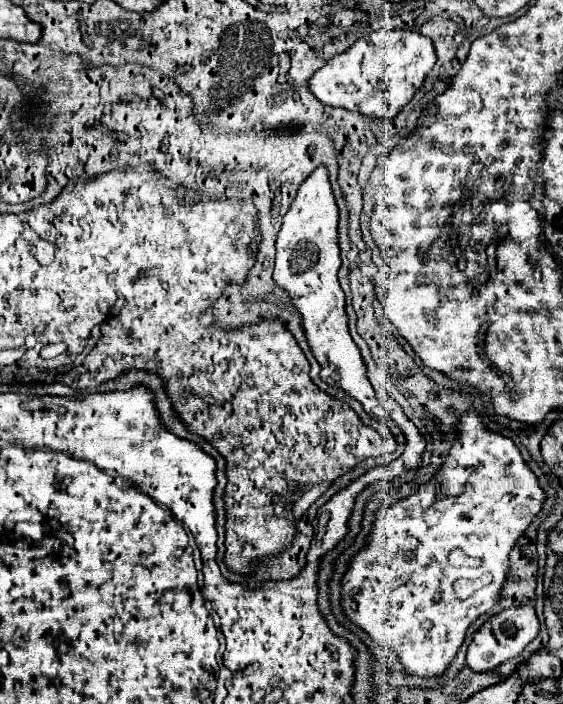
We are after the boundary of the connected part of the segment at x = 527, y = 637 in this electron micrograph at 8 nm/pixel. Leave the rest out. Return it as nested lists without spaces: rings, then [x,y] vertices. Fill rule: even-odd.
[[[511,607],[489,619],[473,637],[473,643],[467,651],[467,667],[477,673],[493,671],[501,663],[515,659],[523,653],[523,649],[539,635],[539,619],[535,615],[533,607]]]

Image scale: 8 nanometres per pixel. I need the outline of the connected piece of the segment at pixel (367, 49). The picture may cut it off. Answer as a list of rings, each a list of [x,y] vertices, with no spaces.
[[[381,29],[367,37],[357,39],[345,53],[335,55],[331,61],[327,61],[325,67],[321,67],[311,79],[309,89],[311,93],[323,103],[331,107],[343,107],[347,111],[361,113],[369,119],[387,119],[393,121],[399,111],[413,99],[413,95],[421,89],[421,85],[427,79],[427,73],[433,69],[437,57],[435,49],[429,37],[413,31],[393,31],[393,29]]]

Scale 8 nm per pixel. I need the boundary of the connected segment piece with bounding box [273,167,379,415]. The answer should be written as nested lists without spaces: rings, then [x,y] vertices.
[[[319,167],[299,187],[291,209],[283,217],[283,225],[277,235],[273,281],[287,291],[291,305],[301,315],[301,327],[317,363],[321,365],[321,379],[329,387],[337,387],[349,397],[357,399],[365,407],[367,415],[375,415],[379,401],[373,385],[365,375],[365,363],[361,359],[359,347],[351,339],[345,313],[345,295],[337,281],[337,271],[341,265],[337,245],[337,221],[339,211],[333,201],[327,169]]]

